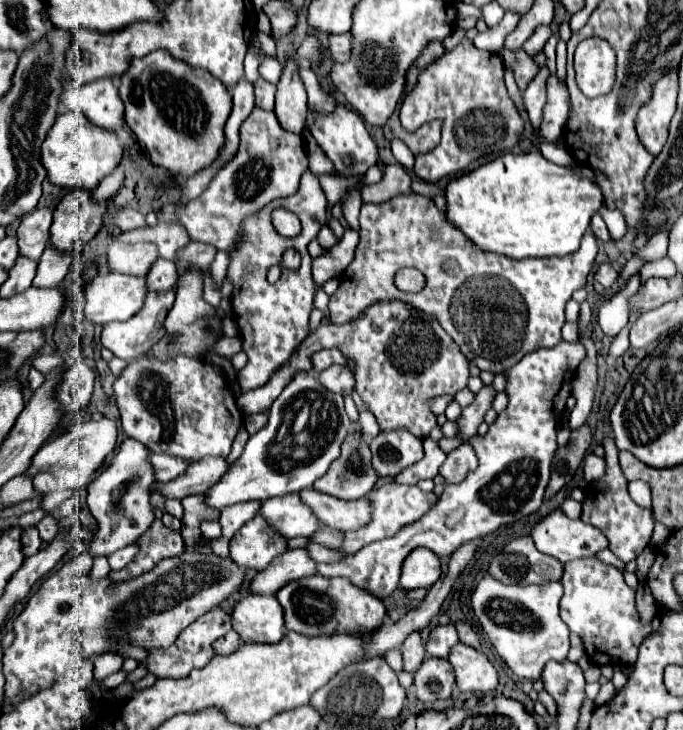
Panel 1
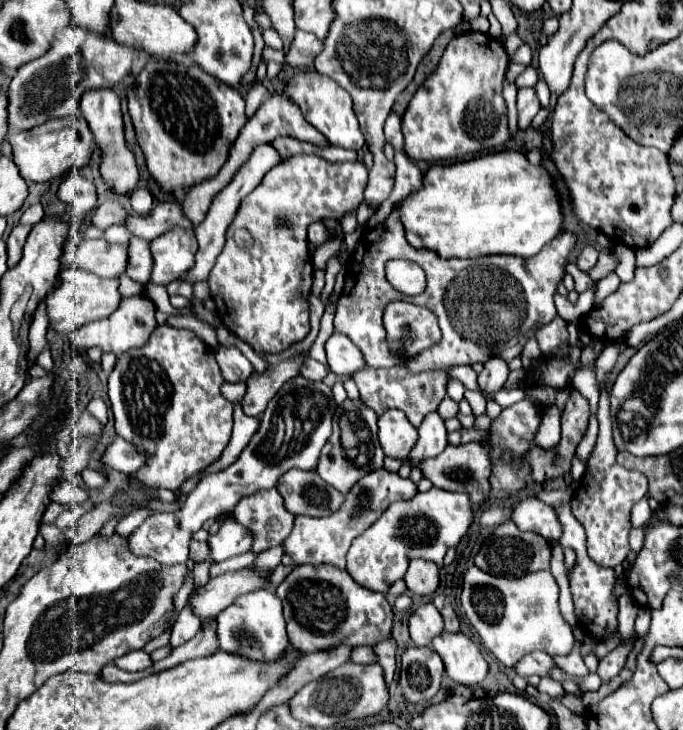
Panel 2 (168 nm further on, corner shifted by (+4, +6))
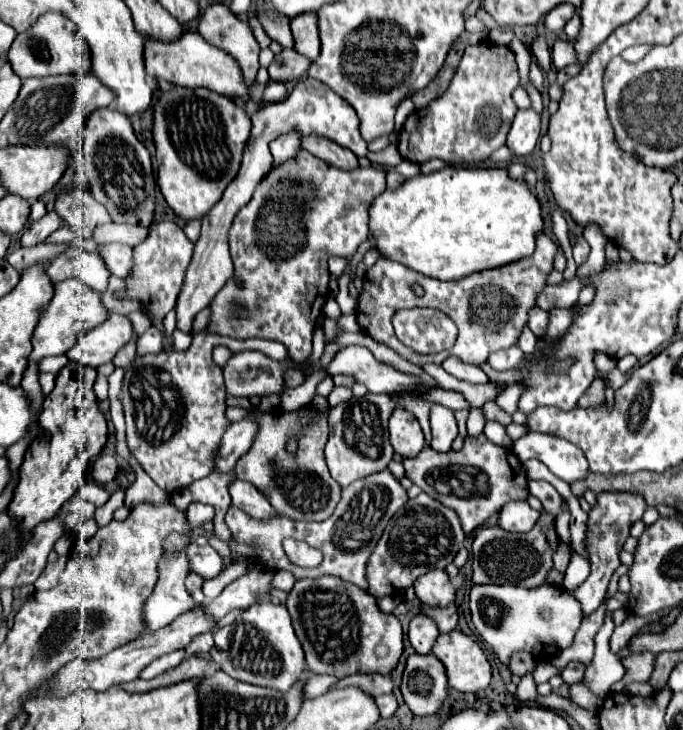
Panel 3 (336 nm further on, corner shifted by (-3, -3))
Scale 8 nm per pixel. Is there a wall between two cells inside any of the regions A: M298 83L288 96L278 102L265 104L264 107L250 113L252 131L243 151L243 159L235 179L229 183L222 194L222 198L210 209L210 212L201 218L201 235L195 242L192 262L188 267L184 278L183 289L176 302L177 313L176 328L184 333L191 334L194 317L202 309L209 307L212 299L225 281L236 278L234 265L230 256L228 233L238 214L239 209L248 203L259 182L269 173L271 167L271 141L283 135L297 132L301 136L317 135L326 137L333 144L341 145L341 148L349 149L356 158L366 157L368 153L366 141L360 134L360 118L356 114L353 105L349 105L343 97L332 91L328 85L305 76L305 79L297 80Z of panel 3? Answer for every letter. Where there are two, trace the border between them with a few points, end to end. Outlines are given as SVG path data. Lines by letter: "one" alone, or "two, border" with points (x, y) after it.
A: one

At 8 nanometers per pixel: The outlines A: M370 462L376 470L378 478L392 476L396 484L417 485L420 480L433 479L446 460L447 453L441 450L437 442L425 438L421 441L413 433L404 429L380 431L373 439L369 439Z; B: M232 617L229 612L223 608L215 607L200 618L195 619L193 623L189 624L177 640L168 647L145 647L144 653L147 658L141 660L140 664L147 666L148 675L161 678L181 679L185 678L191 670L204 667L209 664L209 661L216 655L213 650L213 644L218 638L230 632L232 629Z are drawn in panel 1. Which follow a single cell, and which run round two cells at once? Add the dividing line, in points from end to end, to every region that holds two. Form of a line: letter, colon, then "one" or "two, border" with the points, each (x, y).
A: two, border (422, 441), (422, 457), (393, 476)
B: one

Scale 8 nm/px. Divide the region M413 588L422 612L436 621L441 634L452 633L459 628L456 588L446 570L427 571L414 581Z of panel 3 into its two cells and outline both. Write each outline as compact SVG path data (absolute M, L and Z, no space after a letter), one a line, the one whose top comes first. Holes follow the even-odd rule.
M446 570L427 571L414 581L413 588L420 604L430 607L446 607L457 601L455 585L450 582Z
M456 603L447 605L446 607L430 607L420 604L422 612L436 621L441 634L452 633L459 628L458 618L460 614L455 605Z

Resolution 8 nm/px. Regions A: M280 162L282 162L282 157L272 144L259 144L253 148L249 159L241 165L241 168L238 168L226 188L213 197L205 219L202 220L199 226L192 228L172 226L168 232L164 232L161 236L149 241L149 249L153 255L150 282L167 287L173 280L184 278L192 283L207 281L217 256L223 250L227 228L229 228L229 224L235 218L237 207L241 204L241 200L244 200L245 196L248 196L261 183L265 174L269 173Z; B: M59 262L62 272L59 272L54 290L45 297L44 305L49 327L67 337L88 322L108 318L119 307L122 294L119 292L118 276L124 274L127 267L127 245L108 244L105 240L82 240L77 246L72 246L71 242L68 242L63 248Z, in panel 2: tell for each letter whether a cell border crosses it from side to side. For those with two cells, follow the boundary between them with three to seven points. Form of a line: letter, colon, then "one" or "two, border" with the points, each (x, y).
A: two, border (194, 227), (193, 232), (197, 242), (197, 249), (194, 263), (185, 273), (185, 277)
B: two, border (62, 267), (73, 265), (80, 269), (91, 271), (101, 277), (117, 278)

